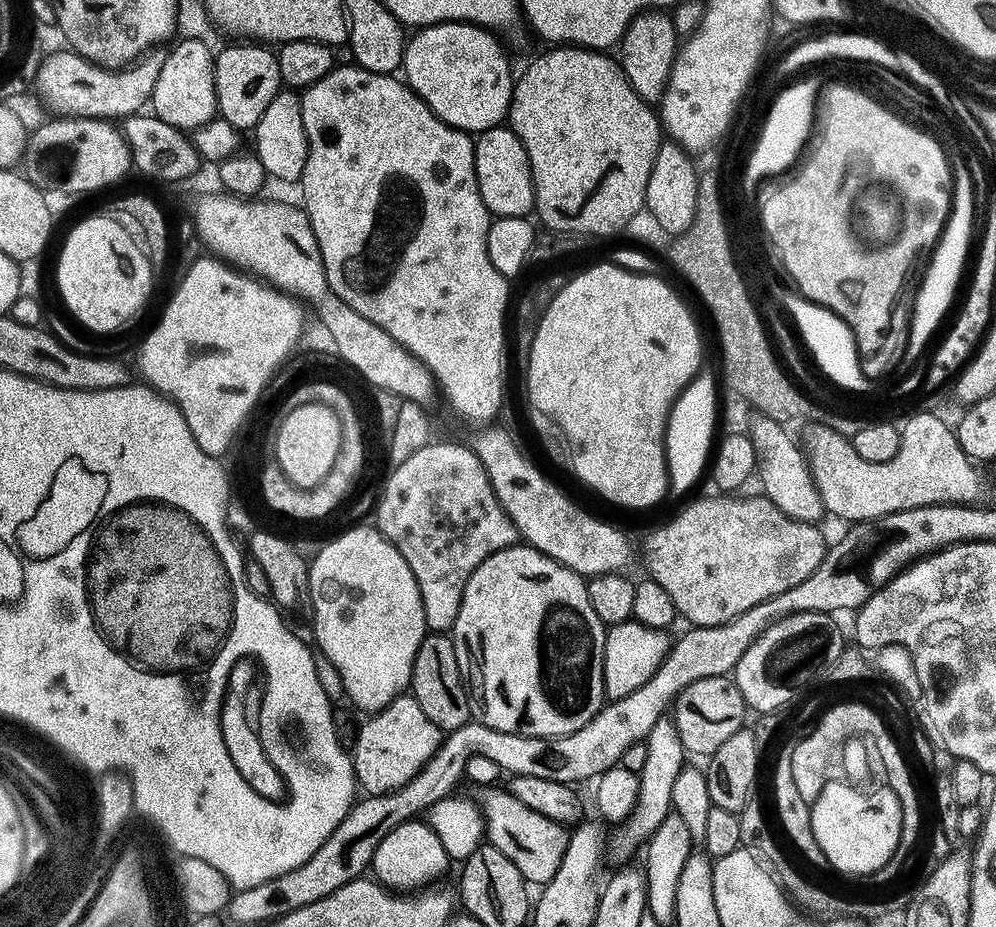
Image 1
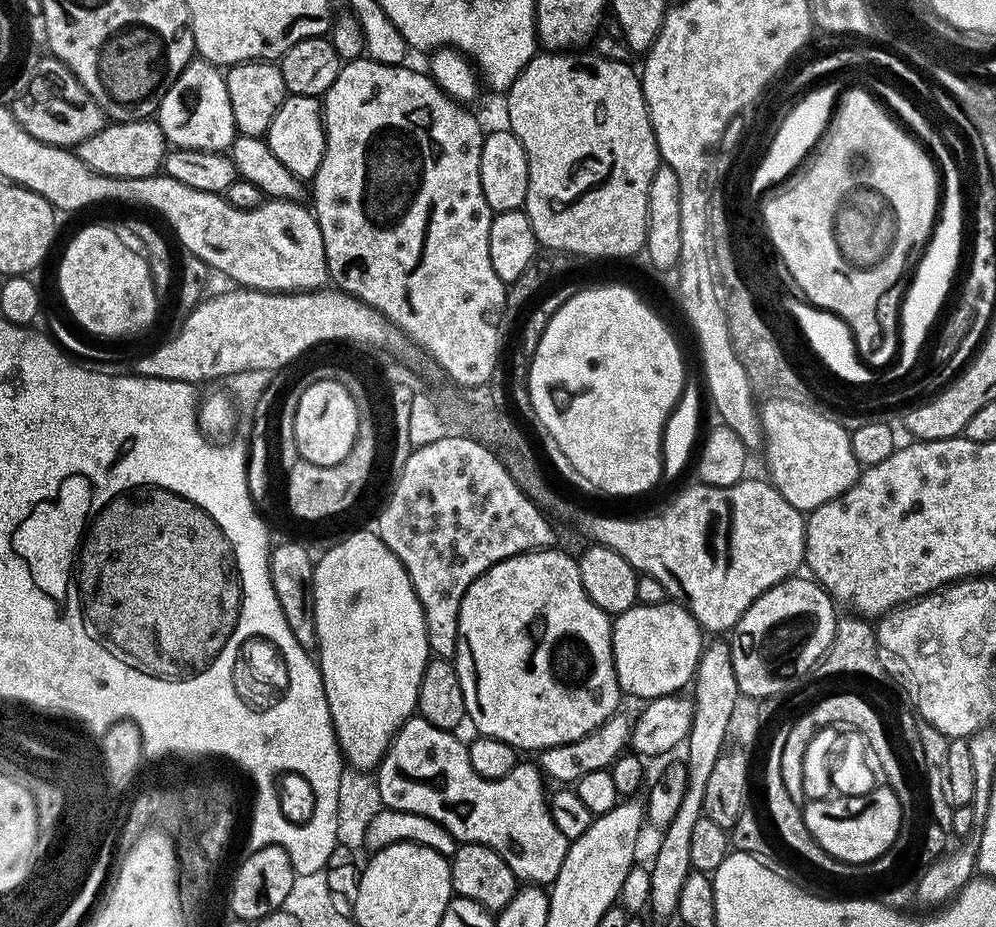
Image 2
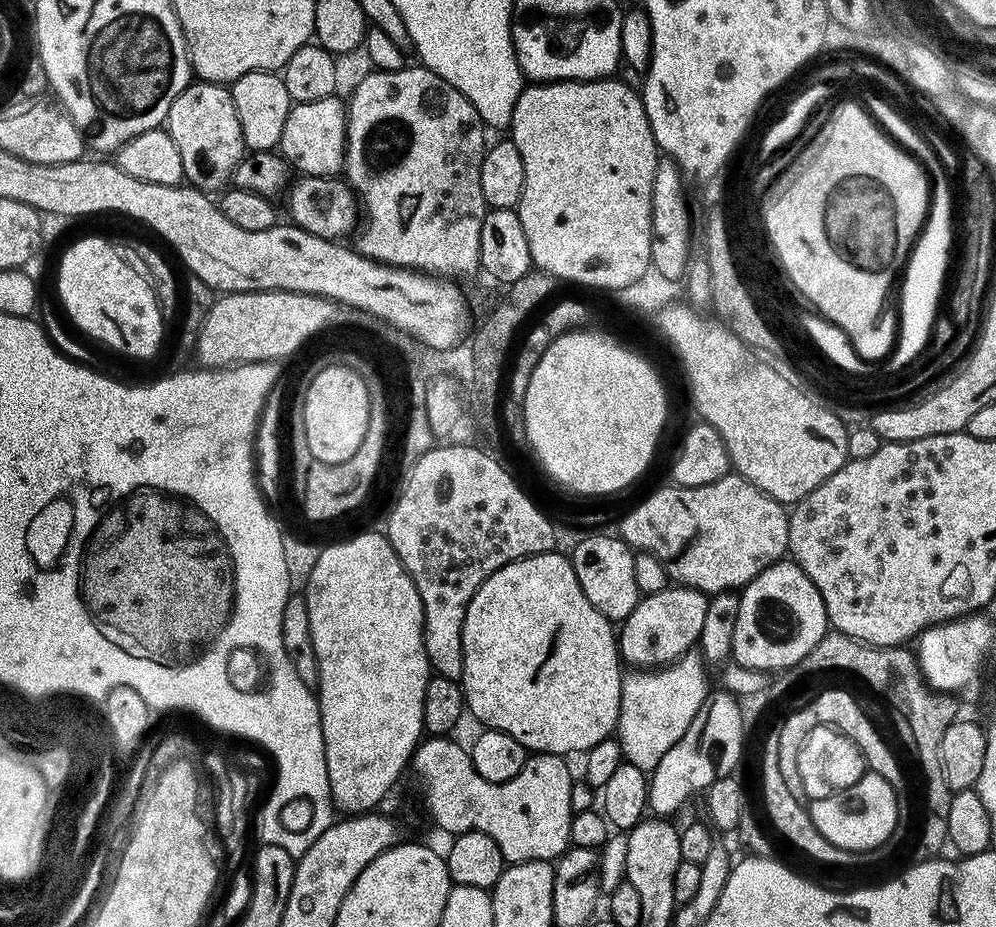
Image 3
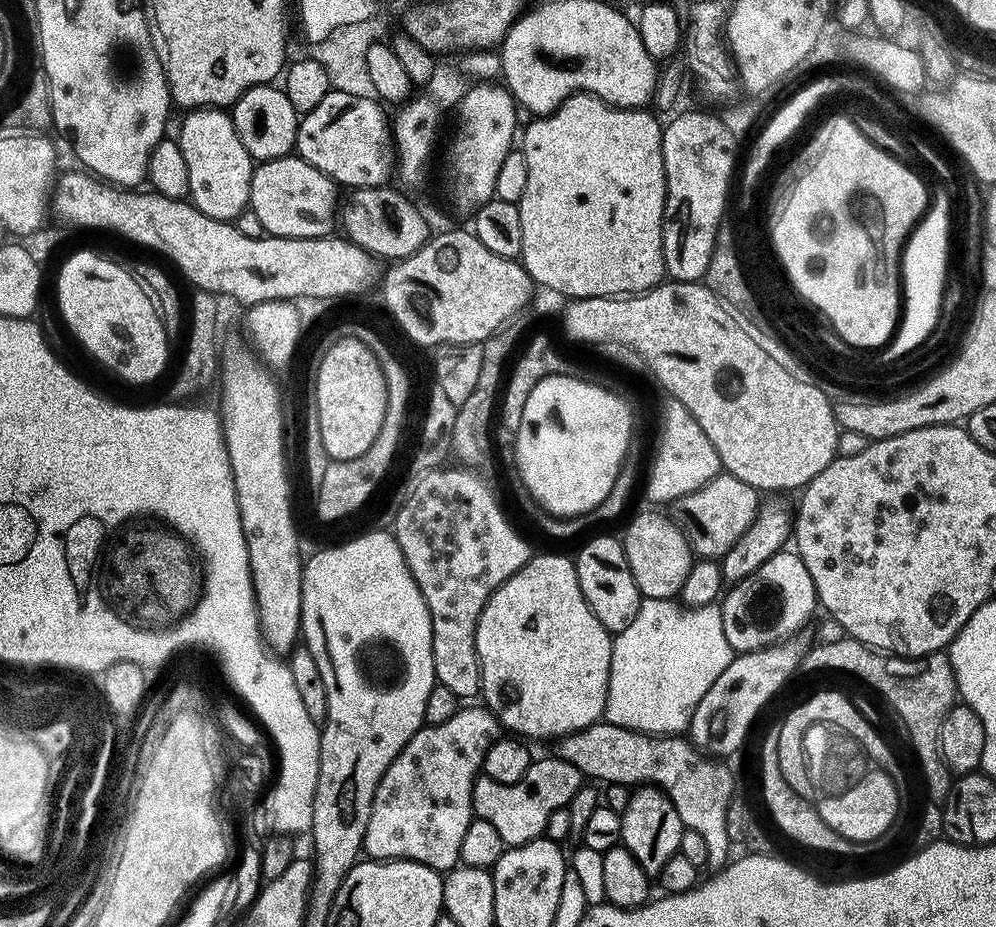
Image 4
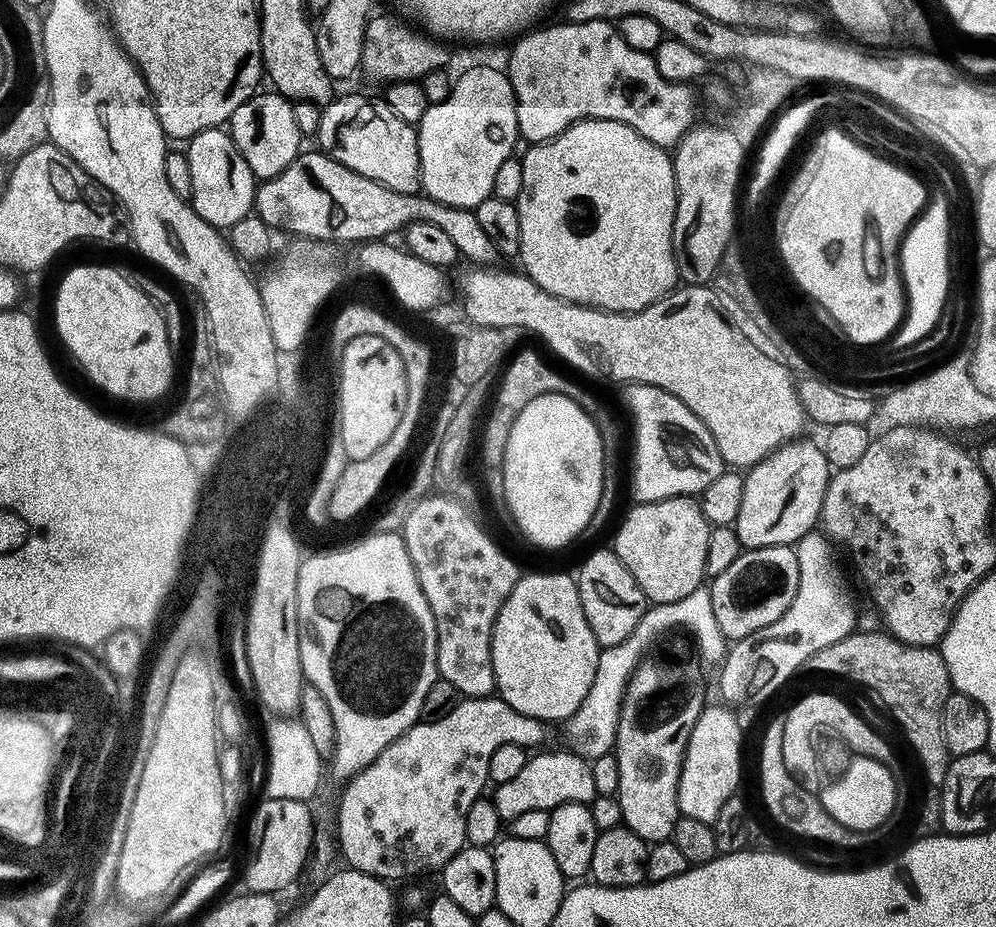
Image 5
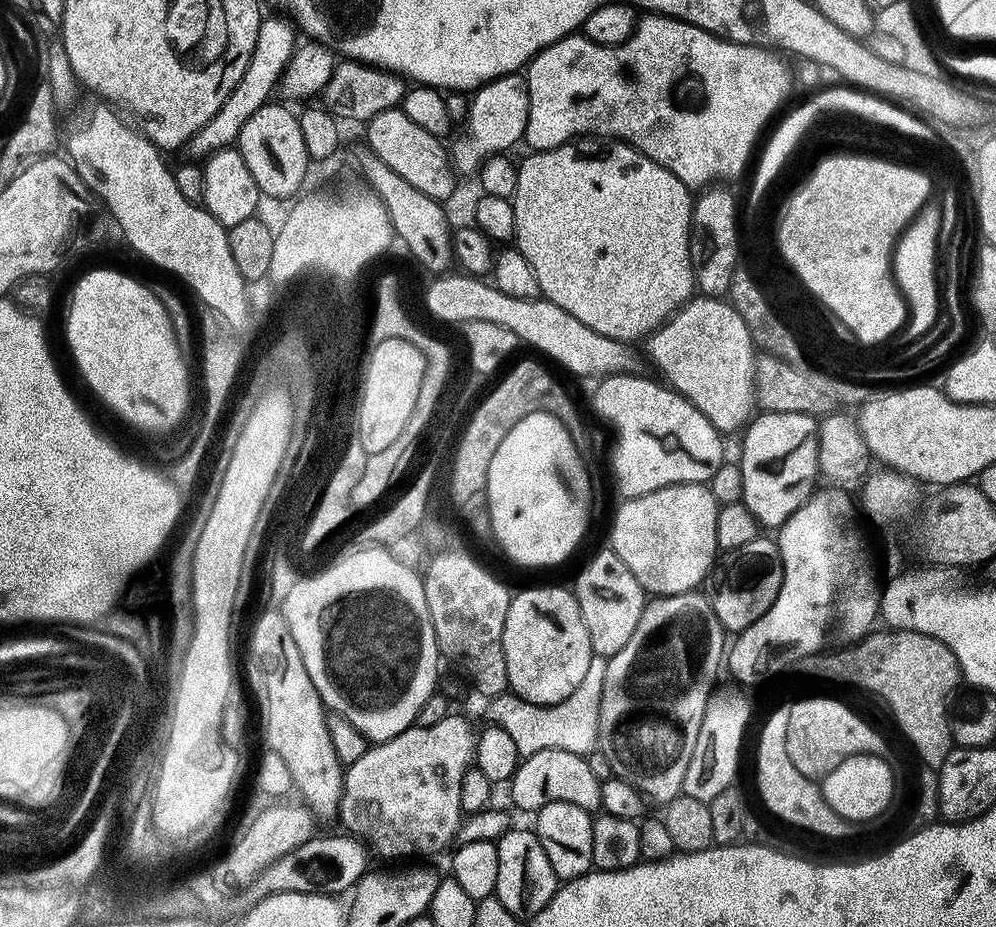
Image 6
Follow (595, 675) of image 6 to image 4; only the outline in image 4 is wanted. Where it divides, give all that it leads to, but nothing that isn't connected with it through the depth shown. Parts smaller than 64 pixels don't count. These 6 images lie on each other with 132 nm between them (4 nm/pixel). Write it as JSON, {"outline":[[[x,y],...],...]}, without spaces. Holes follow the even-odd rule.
{"outline":[[[642,598],[634,620],[612,639],[610,682],[603,717],[609,724],[649,735],[685,733],[698,702],[735,655],[726,640],[719,603],[690,608],[675,599]]]}

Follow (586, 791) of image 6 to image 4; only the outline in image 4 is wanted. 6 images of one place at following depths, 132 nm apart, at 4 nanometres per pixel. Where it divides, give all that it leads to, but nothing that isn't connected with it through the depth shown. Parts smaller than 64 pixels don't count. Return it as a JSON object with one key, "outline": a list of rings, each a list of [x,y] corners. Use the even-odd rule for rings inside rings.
{"outline":[[[559,758],[552,760],[533,759],[526,774],[518,782],[503,784],[483,774],[477,776],[472,787],[472,811],[475,819],[490,822],[502,838],[505,846],[525,844],[545,835],[550,814],[559,807],[567,807],[574,794],[582,787],[582,777],[570,762]]]}

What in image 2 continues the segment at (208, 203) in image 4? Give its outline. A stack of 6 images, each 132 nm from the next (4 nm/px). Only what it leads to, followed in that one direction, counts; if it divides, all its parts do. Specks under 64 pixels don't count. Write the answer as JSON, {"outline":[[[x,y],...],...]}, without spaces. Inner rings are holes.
{"outline":[[[193,58],[173,84],[164,89],[156,106],[154,119],[173,149],[227,153],[237,138],[228,81],[225,73],[208,60]]]}

